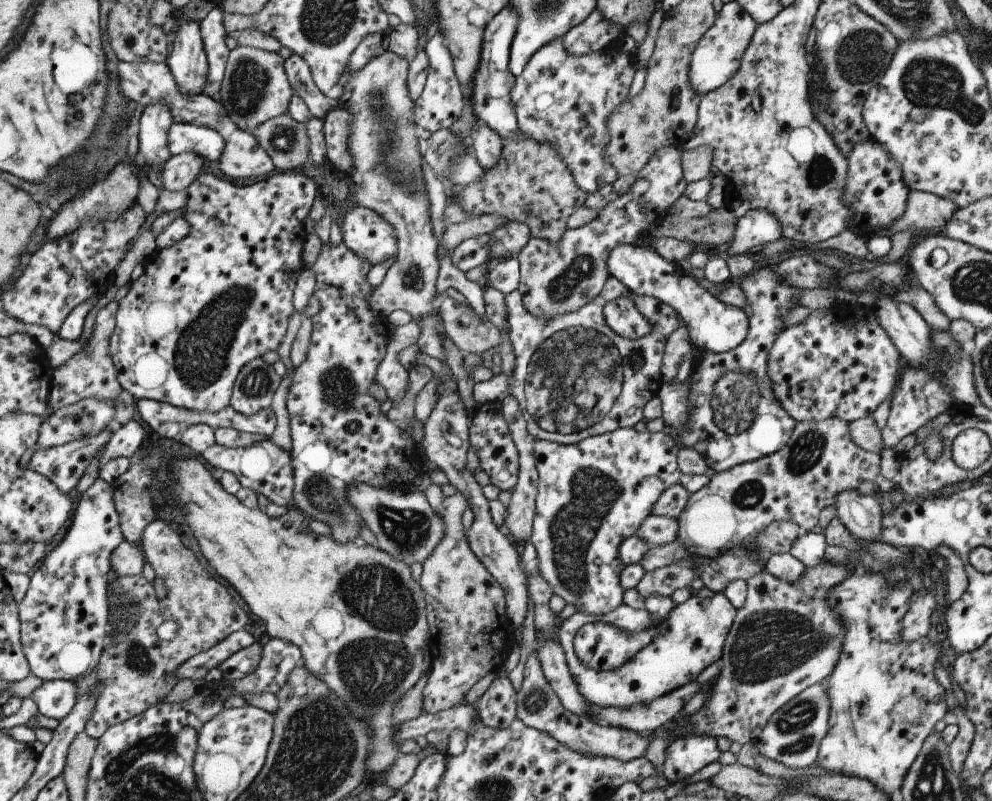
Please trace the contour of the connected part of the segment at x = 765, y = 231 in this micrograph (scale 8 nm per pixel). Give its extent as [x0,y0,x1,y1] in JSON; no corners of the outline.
[724,210,781,258]

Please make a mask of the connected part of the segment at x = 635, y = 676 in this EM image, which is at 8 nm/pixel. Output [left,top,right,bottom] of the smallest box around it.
[554,593,736,708]

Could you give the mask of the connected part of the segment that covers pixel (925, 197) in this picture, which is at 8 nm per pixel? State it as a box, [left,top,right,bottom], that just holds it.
[879,190,956,237]

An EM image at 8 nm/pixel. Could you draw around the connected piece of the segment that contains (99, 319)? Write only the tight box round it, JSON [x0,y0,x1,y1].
[47,301,122,412]

